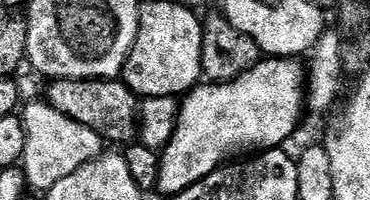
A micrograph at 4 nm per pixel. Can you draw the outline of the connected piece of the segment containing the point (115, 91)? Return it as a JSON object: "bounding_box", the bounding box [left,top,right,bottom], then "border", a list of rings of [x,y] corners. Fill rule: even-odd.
{"bounding_box":[47,79,139,147],"border":[[[53,79],[48,82],[47,104],[59,115],[91,127],[102,142],[114,141],[117,147],[125,147],[136,142],[139,137],[139,98],[126,87],[124,80],[76,81],[75,79]]]}

